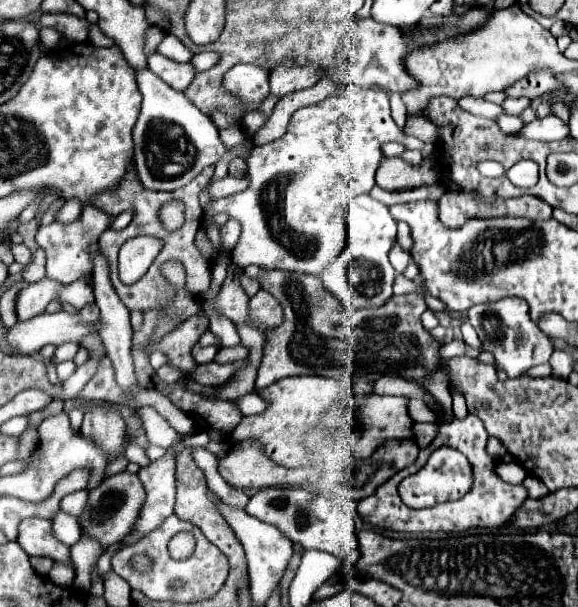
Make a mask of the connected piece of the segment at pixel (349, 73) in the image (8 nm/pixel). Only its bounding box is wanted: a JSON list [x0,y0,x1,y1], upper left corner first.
[334,17,420,93]

